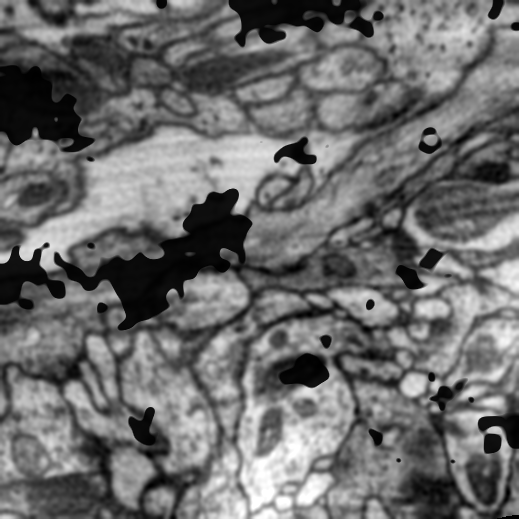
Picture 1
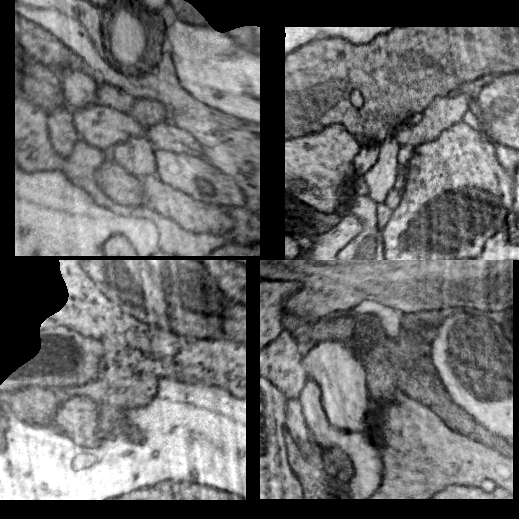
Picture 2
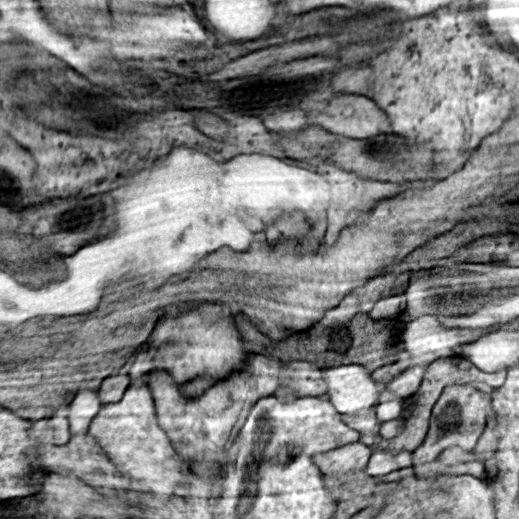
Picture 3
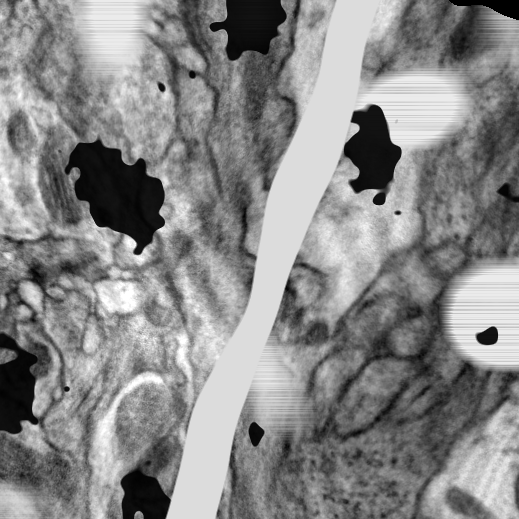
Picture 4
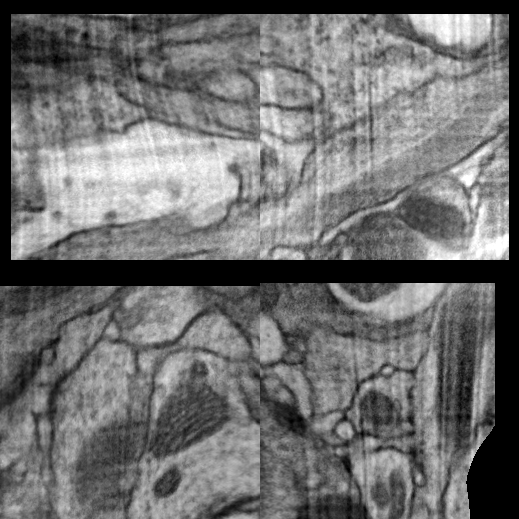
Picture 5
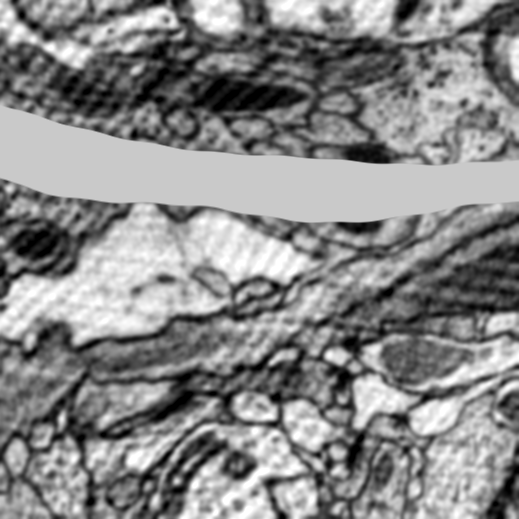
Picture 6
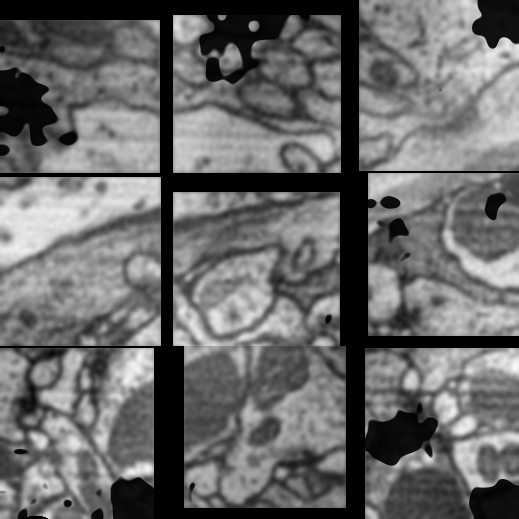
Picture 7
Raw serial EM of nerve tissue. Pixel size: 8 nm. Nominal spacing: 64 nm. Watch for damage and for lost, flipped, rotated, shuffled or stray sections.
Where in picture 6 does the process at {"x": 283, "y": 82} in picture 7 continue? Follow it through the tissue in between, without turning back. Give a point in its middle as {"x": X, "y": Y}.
{"x": 254, "y": 128}

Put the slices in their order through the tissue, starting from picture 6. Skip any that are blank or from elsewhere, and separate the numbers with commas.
6, 3, 1, 4, 5, 2, 7

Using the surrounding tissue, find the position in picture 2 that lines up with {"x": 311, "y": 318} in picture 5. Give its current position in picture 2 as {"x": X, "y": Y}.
{"x": 410, "y": 393}

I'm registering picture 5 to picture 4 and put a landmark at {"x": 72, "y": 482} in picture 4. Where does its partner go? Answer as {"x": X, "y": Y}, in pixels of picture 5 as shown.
{"x": 454, "y": 311}

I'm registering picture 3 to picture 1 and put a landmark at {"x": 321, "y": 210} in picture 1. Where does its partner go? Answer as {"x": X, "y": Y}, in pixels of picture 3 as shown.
{"x": 339, "y": 259}

